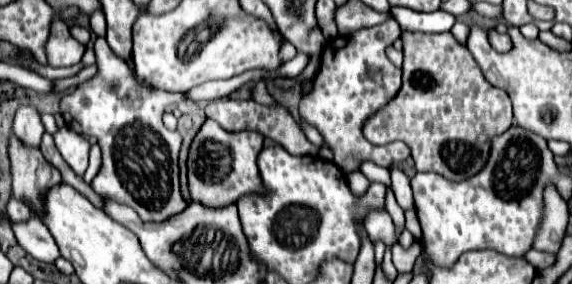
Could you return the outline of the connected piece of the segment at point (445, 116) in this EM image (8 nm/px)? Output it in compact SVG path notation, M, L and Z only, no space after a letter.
M401 31L401 39L405 43L403 85L387 107L365 121L365 139L375 145L401 139L409 145L417 171L439 173L449 181L477 175L489 159L491 139L513 123L507 93L483 77L469 49L461 47L451 33Z

